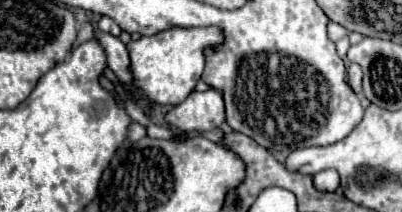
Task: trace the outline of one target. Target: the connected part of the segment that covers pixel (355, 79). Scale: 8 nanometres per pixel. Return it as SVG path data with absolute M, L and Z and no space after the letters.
M351 63L351 67L349 67L347 73L349 73L349 81L347 81L349 87L351 87L357 95L361 95L361 93L363 93L363 89L361 89L361 67Z

